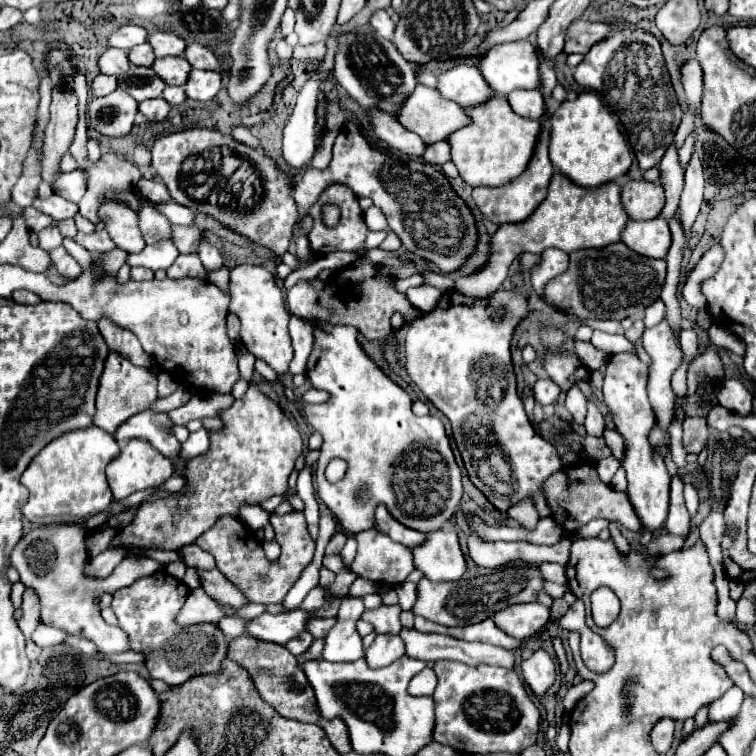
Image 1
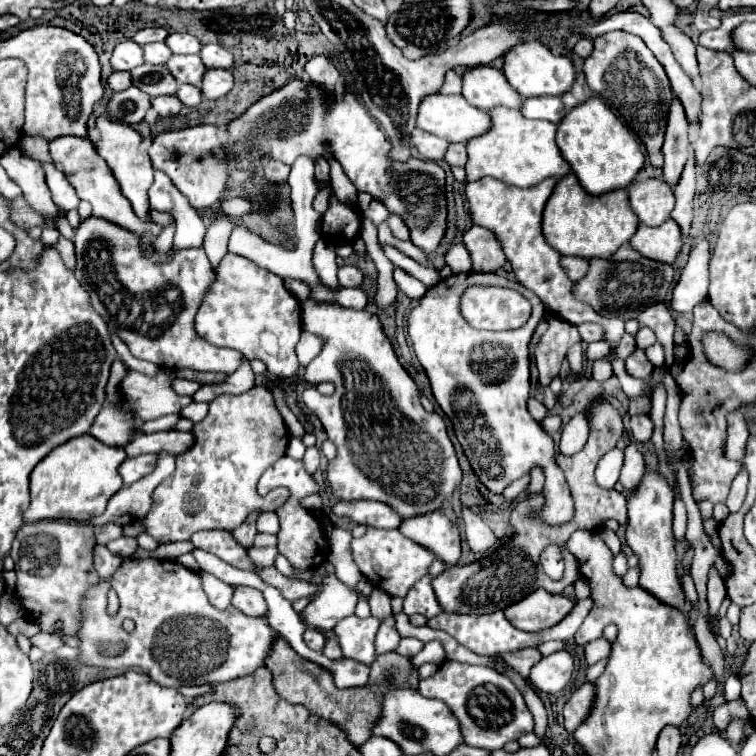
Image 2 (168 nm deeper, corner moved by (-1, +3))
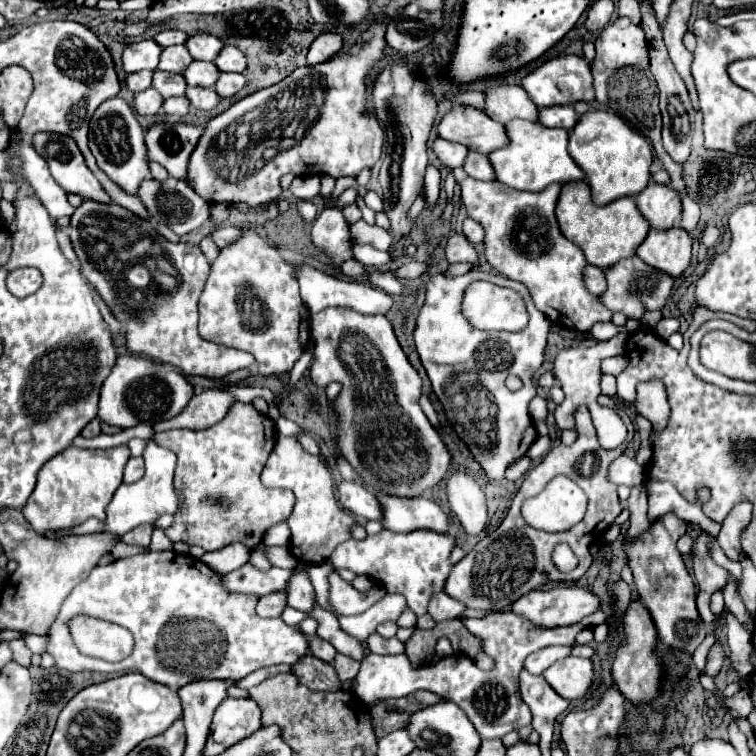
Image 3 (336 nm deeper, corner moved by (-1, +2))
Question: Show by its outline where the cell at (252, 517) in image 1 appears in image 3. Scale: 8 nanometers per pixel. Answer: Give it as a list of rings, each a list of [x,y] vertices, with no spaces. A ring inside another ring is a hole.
[[[281,521],[279,525],[273,525],[265,535],[263,535],[265,545],[289,545],[289,525]]]

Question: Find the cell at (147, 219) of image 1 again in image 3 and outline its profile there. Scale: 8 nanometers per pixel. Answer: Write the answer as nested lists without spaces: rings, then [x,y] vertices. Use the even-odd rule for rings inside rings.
[[[113,97],[99,105],[99,109],[91,117],[89,129],[89,149],[97,159],[97,165],[115,181],[125,193],[135,195],[139,185],[149,179],[149,163],[147,163],[147,149],[145,149],[145,133],[137,123],[137,117],[123,99]]]

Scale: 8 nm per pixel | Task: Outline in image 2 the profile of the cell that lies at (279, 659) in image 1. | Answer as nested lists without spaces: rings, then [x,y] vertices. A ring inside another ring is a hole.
[[[279,638],[279,644],[275,644],[275,652],[271,652],[271,656],[267,658],[265,664],[275,678],[275,690],[279,692],[279,696],[283,696],[287,702],[291,704],[303,704],[305,708],[309,708],[309,712],[329,718],[335,724],[339,724],[343,730],[347,730],[349,740],[355,746],[361,746],[365,740],[371,738],[371,730],[377,724],[381,710],[383,710],[383,696],[387,694],[387,678],[385,674],[397,674],[395,676],[395,684],[399,688],[411,688],[417,690],[419,684],[419,674],[417,668],[411,664],[409,658],[403,658],[395,652],[389,654],[381,654],[375,662],[373,662],[373,670],[371,670],[371,678],[365,686],[361,688],[347,688],[347,690],[339,690],[335,688],[333,682],[333,674],[325,668],[321,668],[319,664],[301,658],[283,638]]]

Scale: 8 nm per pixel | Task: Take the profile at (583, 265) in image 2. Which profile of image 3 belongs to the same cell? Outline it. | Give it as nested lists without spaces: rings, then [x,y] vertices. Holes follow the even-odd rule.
[[[587,265],[583,269],[583,281],[587,285],[587,291],[593,293],[595,297],[599,297],[605,291],[605,275],[603,275],[603,269],[599,269],[595,265]]]

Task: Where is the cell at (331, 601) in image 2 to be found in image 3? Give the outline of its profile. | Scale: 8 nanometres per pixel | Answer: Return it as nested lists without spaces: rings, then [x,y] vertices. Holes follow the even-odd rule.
[[[331,571],[327,581],[329,581],[329,605],[335,615],[359,615],[387,593],[379,583],[375,583],[369,593],[361,593],[351,583],[343,581],[337,571]]]

